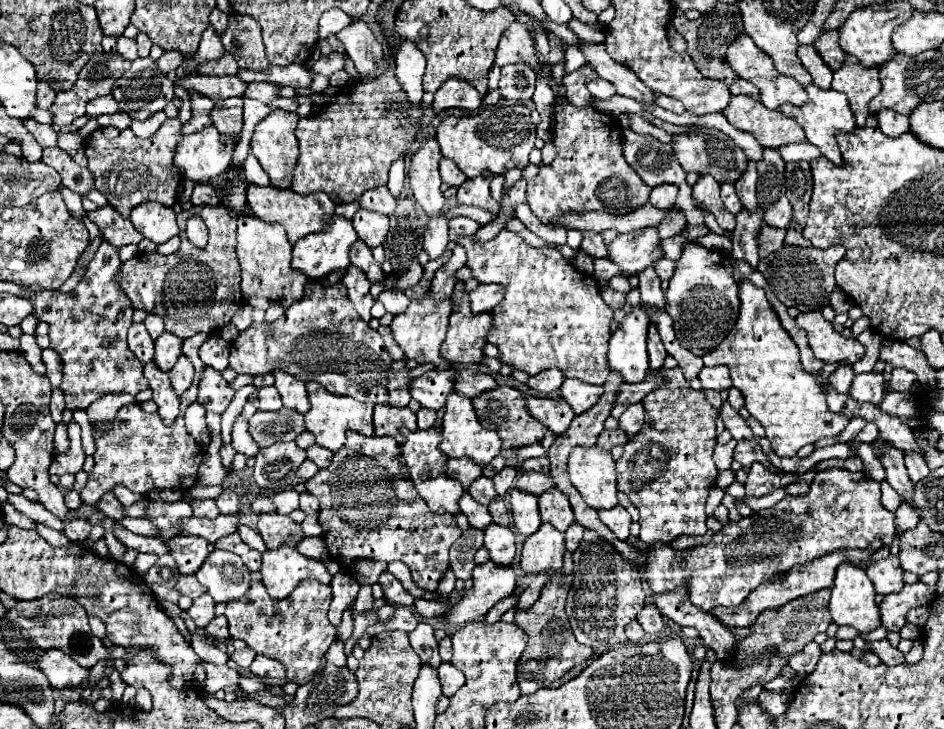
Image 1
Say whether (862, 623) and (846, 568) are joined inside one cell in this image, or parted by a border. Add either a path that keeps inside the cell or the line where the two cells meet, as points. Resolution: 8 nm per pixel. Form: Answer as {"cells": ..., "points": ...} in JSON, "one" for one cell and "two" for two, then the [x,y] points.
{"cells":"one","points":[[857,588]]}

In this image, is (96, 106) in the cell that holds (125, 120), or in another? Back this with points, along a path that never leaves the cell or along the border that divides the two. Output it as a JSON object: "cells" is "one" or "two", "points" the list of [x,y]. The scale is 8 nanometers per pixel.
{"cells":"two","points":[[97,120],[101,115],[112,115],[113,113],[118,112]]}

